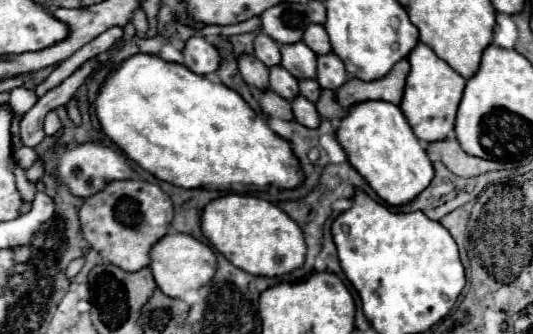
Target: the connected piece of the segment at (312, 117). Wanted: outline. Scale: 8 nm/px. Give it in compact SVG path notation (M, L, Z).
M299 95L293 101L293 115L295 115L295 121L299 121L301 125L307 125L309 129L317 129L321 125L321 117L319 117L315 105L311 101L307 101L303 95Z

